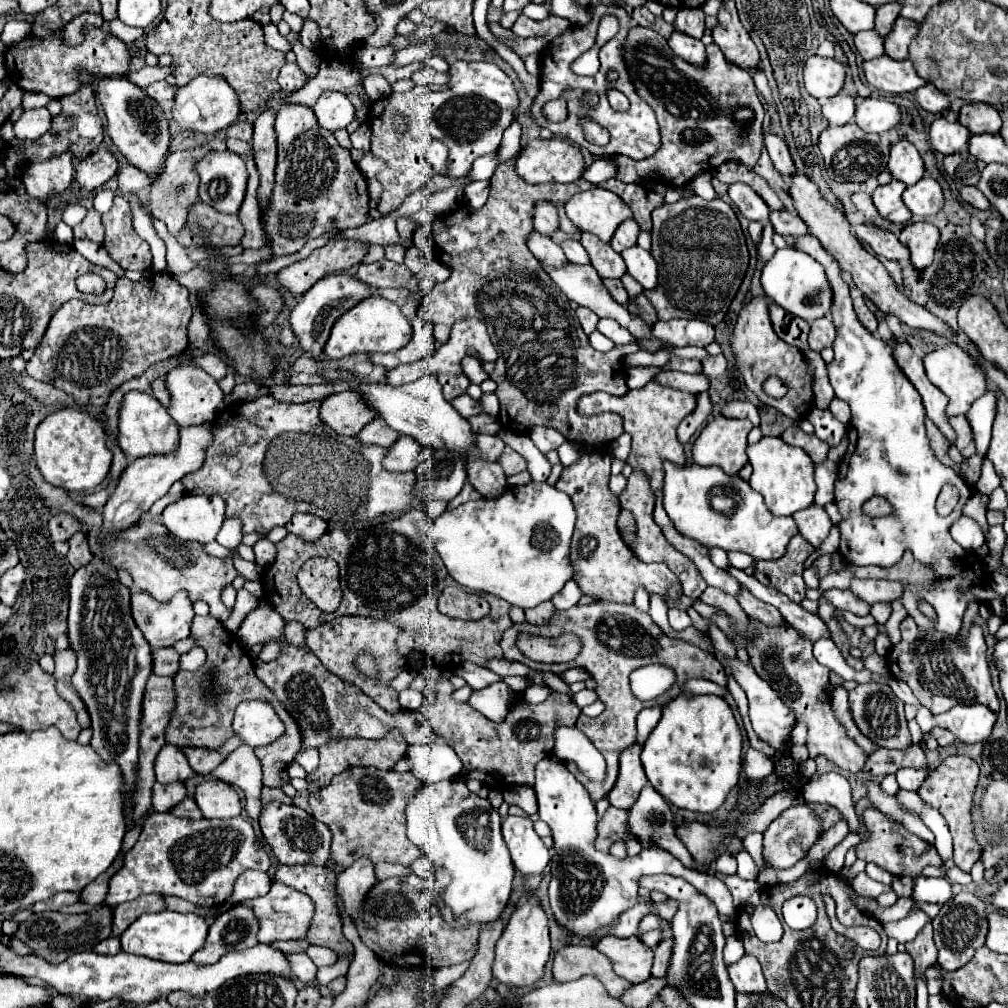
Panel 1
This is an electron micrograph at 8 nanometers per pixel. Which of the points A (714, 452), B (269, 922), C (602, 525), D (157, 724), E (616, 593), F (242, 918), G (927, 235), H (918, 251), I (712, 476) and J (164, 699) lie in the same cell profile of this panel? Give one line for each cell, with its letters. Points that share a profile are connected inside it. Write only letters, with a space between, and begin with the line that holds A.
A
B
C E
D J
F
G H
I

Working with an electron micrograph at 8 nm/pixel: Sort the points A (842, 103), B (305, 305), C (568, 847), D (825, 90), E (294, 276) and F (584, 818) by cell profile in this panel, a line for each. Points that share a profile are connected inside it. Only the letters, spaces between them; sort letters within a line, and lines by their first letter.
A
B
C F
D
E

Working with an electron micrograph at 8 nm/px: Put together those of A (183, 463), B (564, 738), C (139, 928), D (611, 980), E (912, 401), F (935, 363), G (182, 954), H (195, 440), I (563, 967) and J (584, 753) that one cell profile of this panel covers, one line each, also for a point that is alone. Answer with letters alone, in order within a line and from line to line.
A H
B J
C G
D I
E
F

